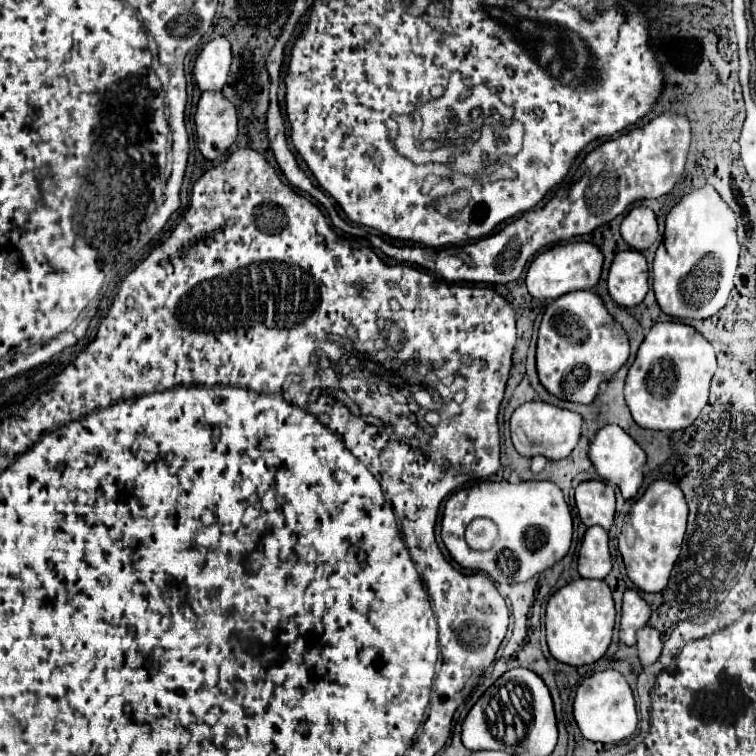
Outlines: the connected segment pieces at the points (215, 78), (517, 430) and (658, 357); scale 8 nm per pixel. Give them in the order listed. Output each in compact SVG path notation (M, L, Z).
M219 36L201 50L195 60L193 76L201 92L205 90L221 90L229 76L231 64L231 44L225 36Z
M525 402L511 416L511 440L515 450L521 456L533 458L537 454L547 460L563 460L567 458L581 438L583 418L577 412L569 412L545 402Z
M657 322L645 336L643 344L639 346L637 358L629 368L625 380L625 400L633 414L633 420L647 430L663 430L663 432L677 432L689 428L703 406L707 404L709 396L709 382L717 370L717 360L713 346L691 326L681 322Z

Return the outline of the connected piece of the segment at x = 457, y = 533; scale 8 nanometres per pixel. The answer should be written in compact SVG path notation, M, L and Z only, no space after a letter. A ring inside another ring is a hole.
M479 482L479 484L457 490L445 502L441 540L447 546L451 558L461 568L483 572L499 584L517 584L517 582L525 582L525 580L533 578L535 574L539 574L539 572L551 568L555 562L559 562L571 546L571 532L573 532L573 528L571 528L569 506L563 498L563 492L553 482L517 482L517 484L511 484L511 482ZM481 516L493 520L499 528L499 538L497 538L495 546L487 552L471 550L463 538L467 524L475 518L481 518Z

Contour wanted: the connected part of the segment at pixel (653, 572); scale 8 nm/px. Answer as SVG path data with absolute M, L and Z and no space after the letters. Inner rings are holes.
M655 480L645 494L631 506L619 536L619 552L625 562L629 580L643 592L661 592L679 558L687 528L687 502L679 486L667 480Z

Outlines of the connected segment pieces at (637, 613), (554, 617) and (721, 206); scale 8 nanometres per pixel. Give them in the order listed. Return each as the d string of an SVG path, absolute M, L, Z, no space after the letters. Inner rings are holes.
M627 590L623 596L623 612L621 612L621 626L619 626L619 640L627 646L635 646L635 634L639 628L647 624L651 616L651 608L647 602L635 592Z
M573 580L559 588L547 604L545 628L547 646L557 662L569 666L585 666L597 662L611 644L611 634L615 626L615 606L611 590L603 580Z
M711 186L693 190L671 208L663 246L653 258L653 290L661 312L671 318L705 320L727 304L739 260L735 228L735 214Z

